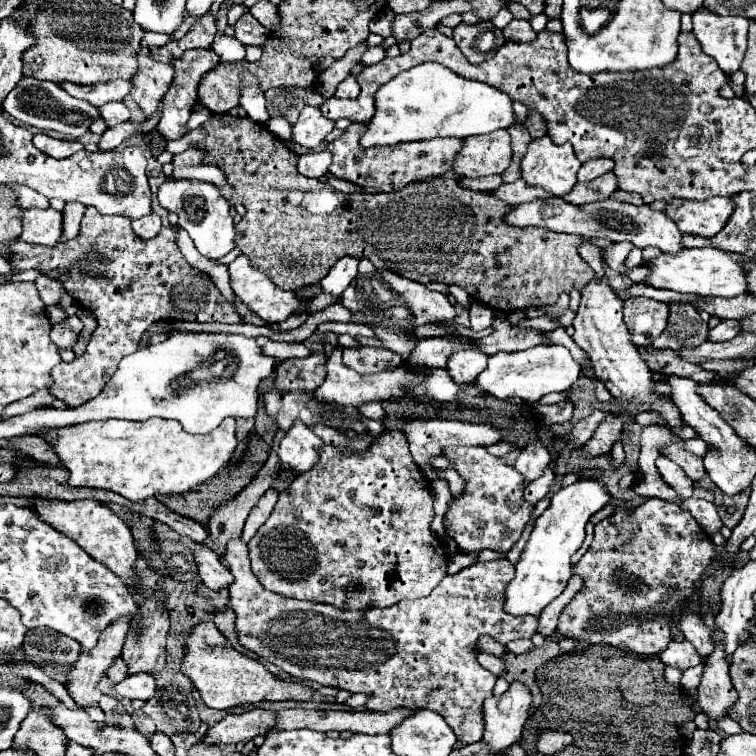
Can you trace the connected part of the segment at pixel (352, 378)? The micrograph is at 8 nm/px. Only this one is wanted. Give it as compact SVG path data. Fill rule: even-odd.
M342 347L334 349L326 367L328 367L326 381L314 391L314 401L322 401L322 403L360 407L360 405L366 405L372 401L382 403L382 401L394 401L400 397L422 397L422 399L426 397L426 399L434 399L434 401L456 401L458 393L462 389L456 381L452 381L448 371L440 369L440 367L438 369L414 369L414 367L400 365L396 369L386 369L384 373L360 375L342 363Z

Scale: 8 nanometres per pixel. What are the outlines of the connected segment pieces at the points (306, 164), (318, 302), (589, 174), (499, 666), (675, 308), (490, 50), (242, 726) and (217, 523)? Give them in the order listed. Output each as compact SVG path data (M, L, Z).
M320 151L320 153L308 153L300 155L298 159L298 171L306 177L324 177L328 173L328 167L332 165L332 153Z
M240 255L240 257L236 257L230 265L230 281L232 281L232 289L234 289L234 293L254 311L254 313L258 313L262 319L266 319L266 321L272 321L272 323L280 323L280 321L286 321L290 315L294 315L300 307L306 307L306 311L308 313L318 313L318 311L322 311L322 309L326 309L326 307L330 307L332 303L340 303L340 297L334 297L334 295L328 295L328 293L320 293L318 297L314 297L314 299L310 299L310 301L302 301L302 299L298 299L296 297L296 293L294 291L282 291L282 289L278 289L264 273L260 273L260 271L256 271L256 269L252 269L252 265L250 265L250 261L244 257L244 255Z
M600 157L600 159L592 159L592 161L588 161L588 163L584 163L584 165L580 167L580 171L578 171L578 181L580 181L580 183L592 181L592 179L596 179L596 177L612 171L612 167L614 167L614 163L612 163L610 159L602 159L602 157Z
M479 652L477 655L477 660L482 667L491 671L496 676L499 676L499 674L504 670L502 660L493 655Z
M672 303L670 319L662 335L652 343L656 349L674 349L680 351L684 347L702 345L708 341L708 325L700 317L688 317L682 311L696 311L690 303Z
M480 21L476 25L460 23L458 27L454 27L454 41L464 57L474 65L488 61L496 53L496 49L506 43L502 31L496 29L490 21Z
M250 709L240 715L228 715L220 723L208 729L204 743L240 743L250 741L256 735L266 735L276 725L276 713L266 709Z
M282 429L276 431L274 445L270 449L270 457L264 463L264 467L258 471L256 479L252 479L252 483L246 485L246 489L238 497L220 505L216 509L216 513L210 517L208 531L212 533L212 539L208 541L208 547L212 547L218 555L224 555L224 547L230 537L238 537L242 533L242 527L244 527L244 521L246 521L250 509L258 503L258 499L264 495L264 491L268 491L272 487L272 483L276 481L278 471L280 471L280 463L278 463L280 459L276 455L276 445L280 443L280 437L284 437Z

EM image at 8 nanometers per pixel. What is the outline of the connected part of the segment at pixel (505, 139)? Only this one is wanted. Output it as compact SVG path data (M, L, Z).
M502 129L480 137L466 137L460 157L452 163L452 171L464 177L488 177L494 173L504 173L510 159L510 135Z

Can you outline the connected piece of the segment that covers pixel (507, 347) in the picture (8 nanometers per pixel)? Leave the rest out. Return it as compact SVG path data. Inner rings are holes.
M494 321L492 323L494 333L478 339L476 343L480 345L480 349L484 349L484 353L494 355L498 351L518 351L518 349L528 349L534 345L542 343L542 333L534 331L534 329L512 329L508 321Z

